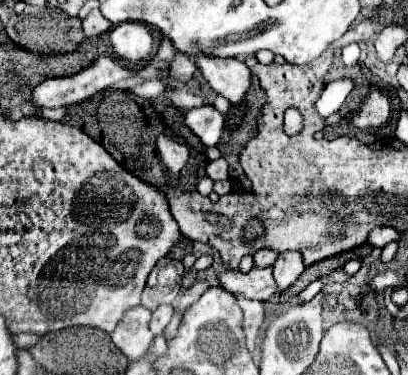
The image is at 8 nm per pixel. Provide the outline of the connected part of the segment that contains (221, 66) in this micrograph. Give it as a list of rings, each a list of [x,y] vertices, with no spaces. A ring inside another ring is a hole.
[[[193,58],[203,72],[203,78],[219,96],[227,98],[233,106],[245,100],[251,86],[251,70],[237,58]]]

